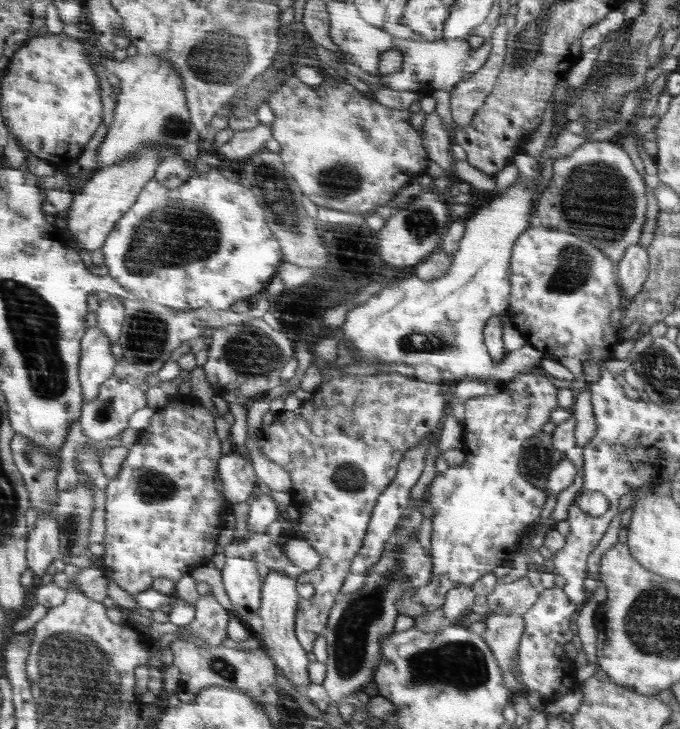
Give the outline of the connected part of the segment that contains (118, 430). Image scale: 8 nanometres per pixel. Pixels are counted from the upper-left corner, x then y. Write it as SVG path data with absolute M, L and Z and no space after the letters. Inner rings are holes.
M114 376L101 386L95 400L85 402L82 406L81 417L79 418L82 435L91 442L104 442L104 440L121 436L124 430L129 428L128 423L132 414L136 410L146 408L149 404L151 404L149 393Z

